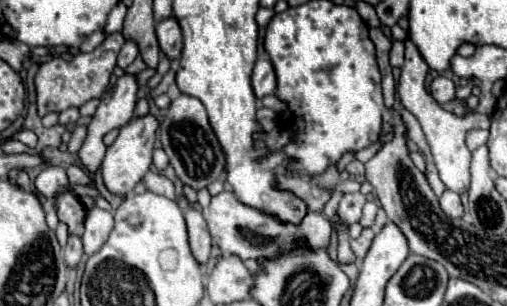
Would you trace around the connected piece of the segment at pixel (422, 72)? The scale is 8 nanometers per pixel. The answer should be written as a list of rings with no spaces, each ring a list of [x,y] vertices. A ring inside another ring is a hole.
[[[407,39],[405,41],[405,65],[401,67],[401,79],[399,79],[399,87],[397,87],[397,91],[401,95],[401,103],[405,109],[409,109],[419,119],[419,123],[427,135],[435,167],[437,167],[439,177],[445,183],[445,187],[449,191],[457,191],[459,195],[463,195],[469,189],[469,165],[471,165],[471,151],[465,145],[465,135],[469,129],[475,129],[475,127],[489,129],[491,119],[485,113],[467,113],[465,117],[457,117],[457,115],[445,111],[443,107],[439,107],[439,103],[425,89],[427,71],[429,71],[427,63],[421,59],[413,41]]]

